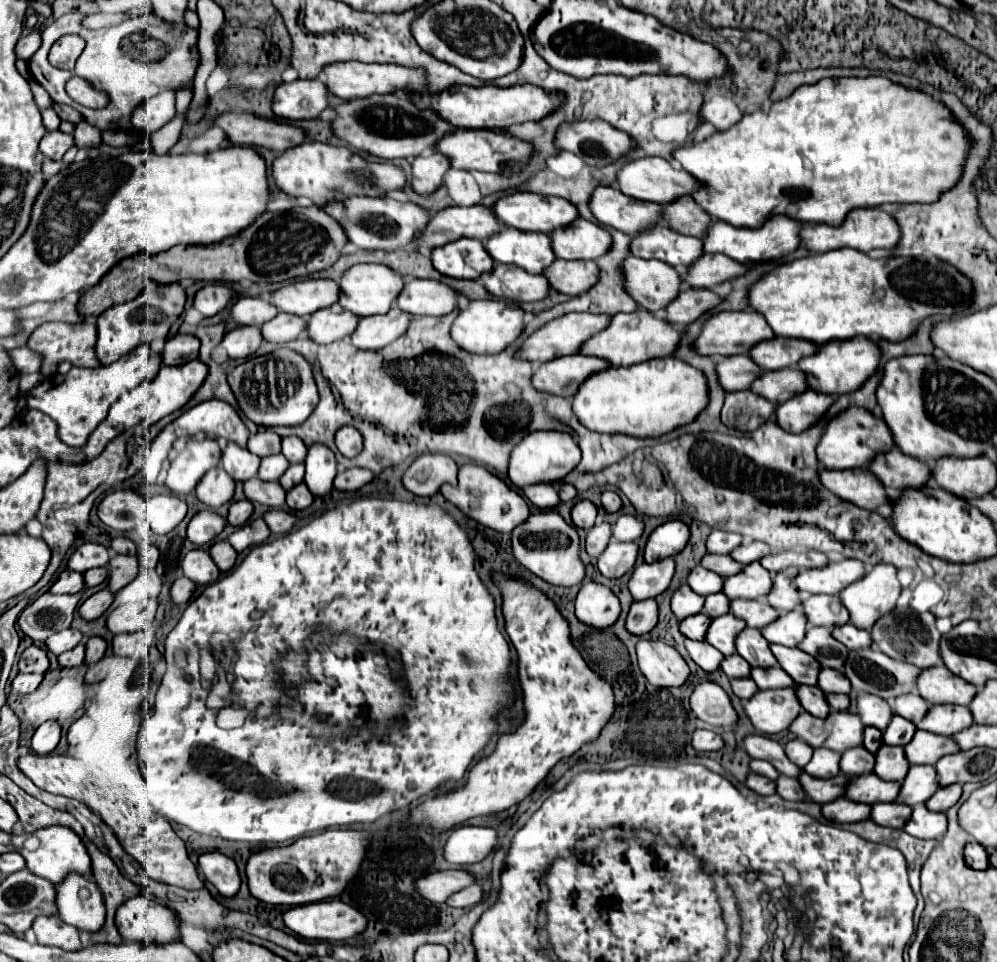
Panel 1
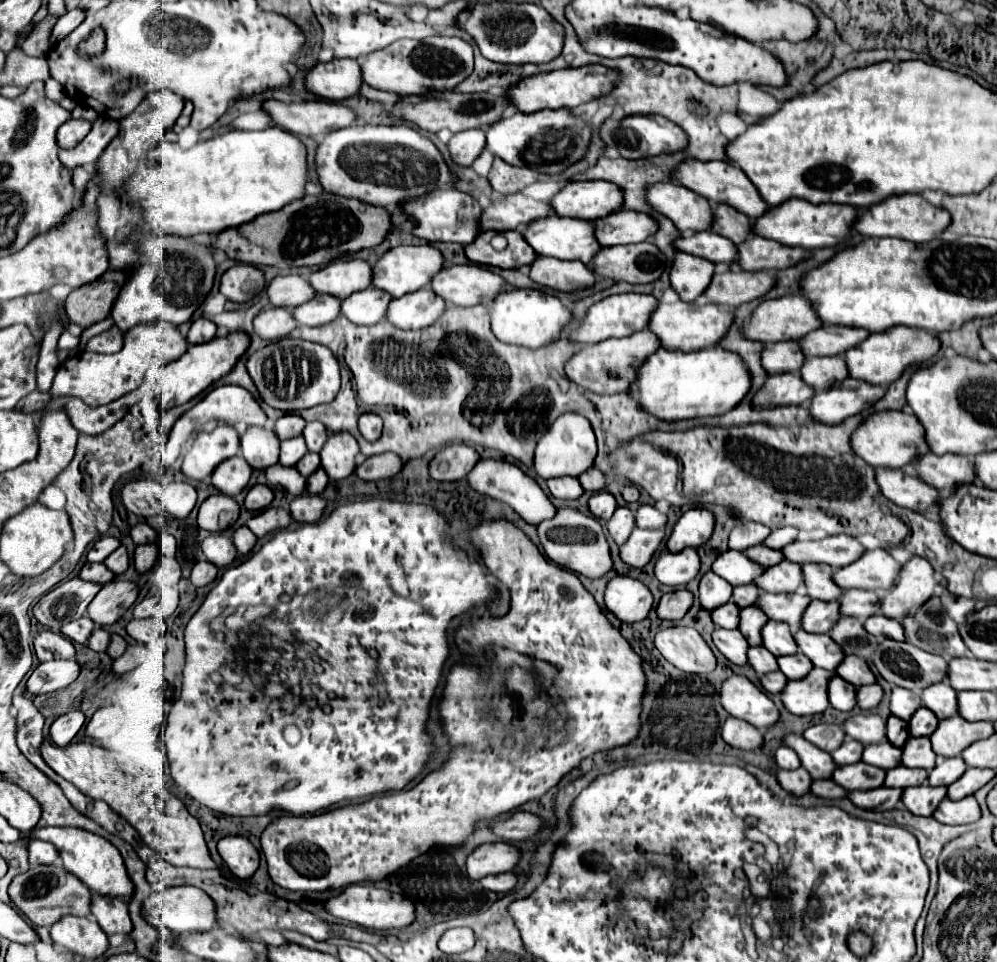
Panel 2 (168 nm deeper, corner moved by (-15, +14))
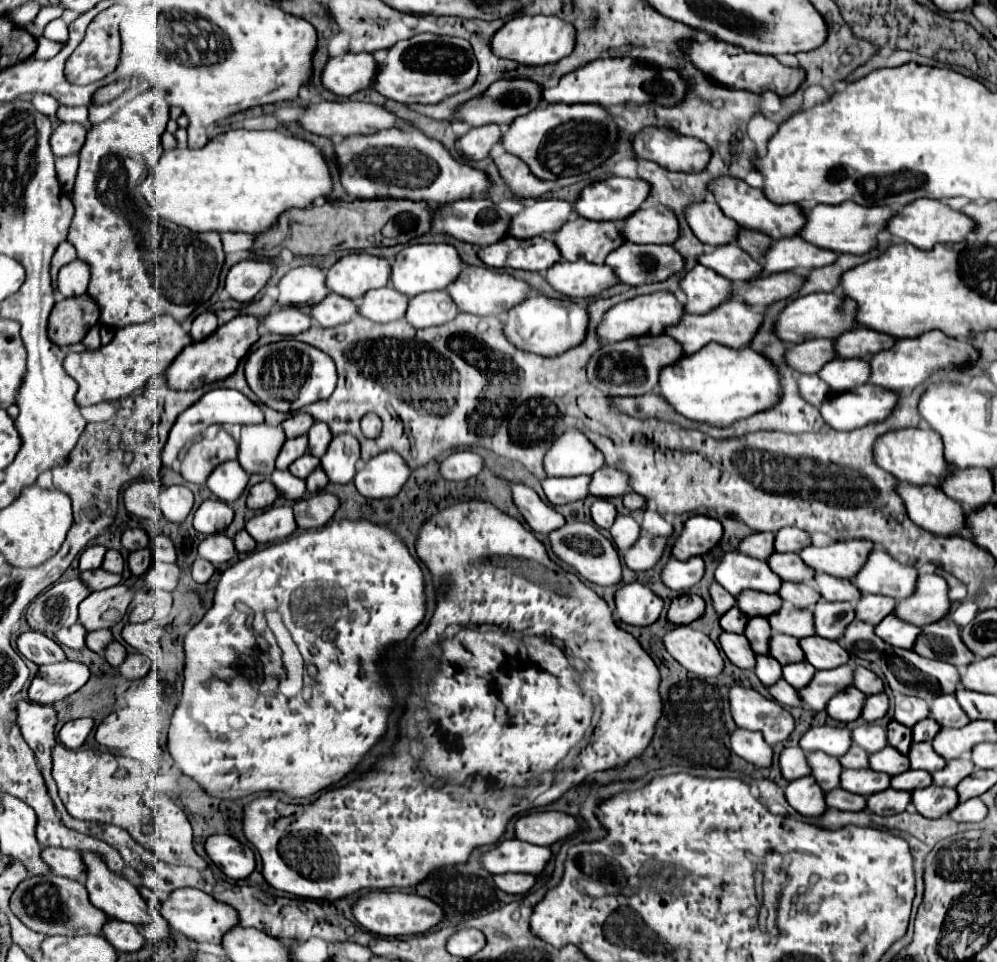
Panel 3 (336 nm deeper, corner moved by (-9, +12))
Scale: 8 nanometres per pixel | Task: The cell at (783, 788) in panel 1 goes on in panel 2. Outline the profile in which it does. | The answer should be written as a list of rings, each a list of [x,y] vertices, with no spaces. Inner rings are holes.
[[[827,779],[827,781],[813,781],[811,791],[817,797],[825,797],[825,799],[841,799],[841,797],[847,797],[847,791],[841,785],[837,785],[835,781],[831,781],[831,779]]]

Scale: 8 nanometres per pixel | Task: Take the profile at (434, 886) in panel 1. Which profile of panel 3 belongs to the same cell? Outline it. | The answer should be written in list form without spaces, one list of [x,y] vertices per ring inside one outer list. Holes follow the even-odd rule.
[[[519,839],[501,841],[493,849],[485,851],[479,857],[481,869],[485,869],[491,875],[497,873],[541,873],[545,863],[549,861],[551,851],[549,847],[531,845]]]

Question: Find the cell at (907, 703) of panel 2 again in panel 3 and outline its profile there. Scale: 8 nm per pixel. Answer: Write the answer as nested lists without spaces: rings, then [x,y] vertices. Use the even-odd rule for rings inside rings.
[[[895,695],[895,719],[905,727],[913,727],[917,721],[925,719],[927,715],[929,715],[929,707],[923,699]]]

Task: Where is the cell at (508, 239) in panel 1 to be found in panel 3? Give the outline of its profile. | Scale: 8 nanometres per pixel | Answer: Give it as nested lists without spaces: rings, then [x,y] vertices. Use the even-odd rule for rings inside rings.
[[[577,217],[553,231],[551,241],[559,249],[563,261],[577,261],[583,257],[589,263],[603,265],[605,257],[623,243],[623,237],[613,221],[597,223]]]

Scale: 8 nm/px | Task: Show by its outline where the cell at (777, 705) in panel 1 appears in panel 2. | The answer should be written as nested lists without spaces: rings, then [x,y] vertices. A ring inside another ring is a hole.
[[[811,669],[811,673],[799,681],[789,681],[781,693],[783,705],[795,715],[815,715],[829,707],[827,685],[835,673],[827,669]]]

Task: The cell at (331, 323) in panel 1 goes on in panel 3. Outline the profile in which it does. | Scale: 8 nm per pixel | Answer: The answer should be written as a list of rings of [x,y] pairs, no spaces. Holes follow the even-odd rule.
[[[387,285],[387,287],[365,293],[357,307],[361,317],[375,323],[389,323],[403,317],[407,309],[407,295],[401,295]]]

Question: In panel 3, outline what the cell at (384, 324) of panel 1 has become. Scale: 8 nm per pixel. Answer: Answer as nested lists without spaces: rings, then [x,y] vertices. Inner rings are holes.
[[[429,291],[409,299],[405,311],[405,321],[415,329],[425,329],[433,325],[443,325],[459,313],[457,305],[445,291]]]

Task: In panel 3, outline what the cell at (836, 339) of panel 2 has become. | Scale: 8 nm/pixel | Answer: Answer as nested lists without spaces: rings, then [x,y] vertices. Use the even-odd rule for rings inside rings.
[[[853,327],[835,339],[835,353],[837,357],[843,357],[843,359],[849,359],[849,357],[863,359],[869,353],[889,349],[893,343],[895,339],[891,335],[877,333],[867,327]]]

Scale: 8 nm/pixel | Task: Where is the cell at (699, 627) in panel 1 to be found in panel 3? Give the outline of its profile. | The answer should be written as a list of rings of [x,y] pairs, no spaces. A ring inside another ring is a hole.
[[[731,607],[725,615],[721,615],[721,629],[729,631],[729,633],[743,633],[745,623],[747,623],[747,615],[743,615],[737,607]]]

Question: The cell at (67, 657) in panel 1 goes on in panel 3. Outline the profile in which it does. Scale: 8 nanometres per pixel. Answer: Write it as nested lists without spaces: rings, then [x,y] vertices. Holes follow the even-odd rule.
[[[99,629],[99,631],[87,633],[87,647],[89,647],[91,651],[95,651],[97,655],[103,655],[105,647],[107,647],[111,641],[113,641],[113,637],[111,637],[111,631],[109,631],[109,629]]]

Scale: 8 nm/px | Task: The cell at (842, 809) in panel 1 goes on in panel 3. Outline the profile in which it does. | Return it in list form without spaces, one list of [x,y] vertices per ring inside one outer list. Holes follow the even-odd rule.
[[[891,787],[879,791],[877,795],[867,797],[867,809],[877,815],[897,815],[903,813],[911,803],[911,795],[907,791],[893,791]]]

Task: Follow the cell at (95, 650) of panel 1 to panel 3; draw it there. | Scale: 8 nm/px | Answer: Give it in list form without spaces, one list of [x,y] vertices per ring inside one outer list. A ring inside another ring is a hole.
[[[117,641],[109,643],[109,647],[105,649],[105,659],[107,659],[107,663],[109,663],[109,665],[113,665],[113,667],[119,667],[119,665],[123,663],[125,655],[127,655],[125,647],[123,647],[121,643],[117,643]]]

